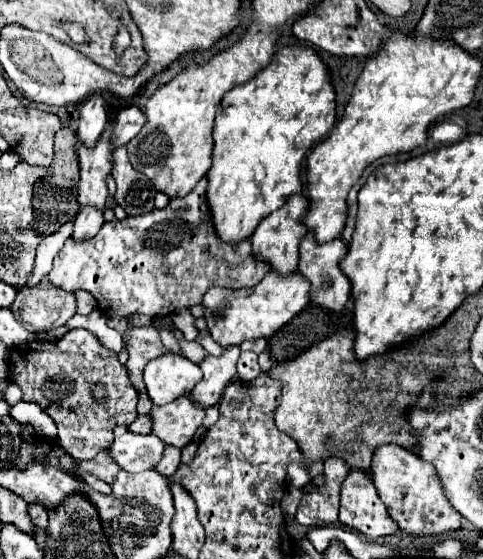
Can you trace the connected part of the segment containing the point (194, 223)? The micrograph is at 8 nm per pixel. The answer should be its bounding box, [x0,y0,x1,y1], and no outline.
[48,177,270,317]

